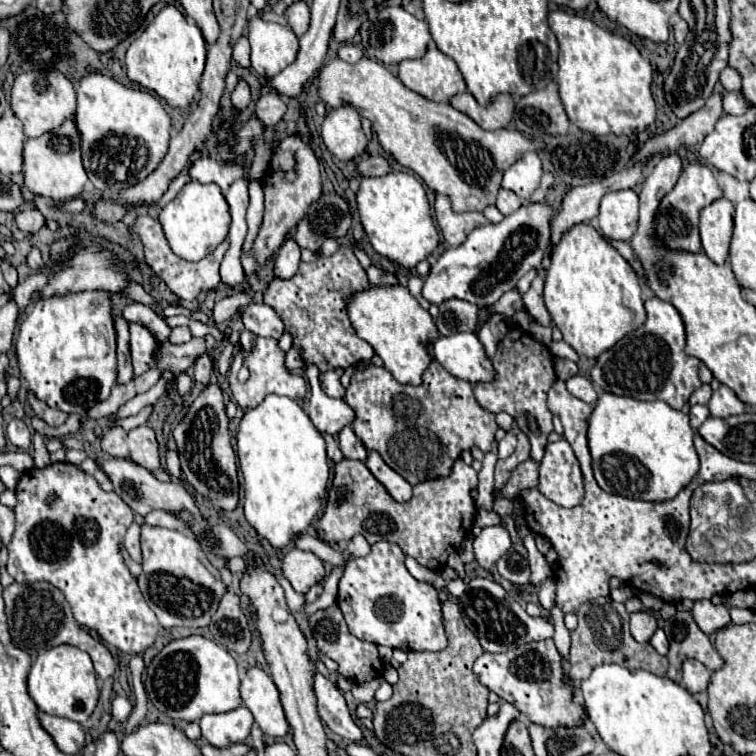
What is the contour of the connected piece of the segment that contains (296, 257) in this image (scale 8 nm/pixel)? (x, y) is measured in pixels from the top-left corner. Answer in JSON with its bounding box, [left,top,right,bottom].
[273,236,301,280]

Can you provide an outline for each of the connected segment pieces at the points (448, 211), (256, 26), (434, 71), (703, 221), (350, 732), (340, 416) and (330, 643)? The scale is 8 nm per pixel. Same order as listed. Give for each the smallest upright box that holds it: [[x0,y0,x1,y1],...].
[[435,194,487,246],[247,16,299,78],[397,42,467,102],[699,198,735,264],[313,672,365,744],[307,366,355,434],[309,604,383,682]]

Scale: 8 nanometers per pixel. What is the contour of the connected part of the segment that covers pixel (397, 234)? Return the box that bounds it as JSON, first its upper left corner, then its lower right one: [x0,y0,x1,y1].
[355,172,439,268]

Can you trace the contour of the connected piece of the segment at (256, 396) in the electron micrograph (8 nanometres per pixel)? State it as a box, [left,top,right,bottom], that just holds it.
[227,336,307,410]

